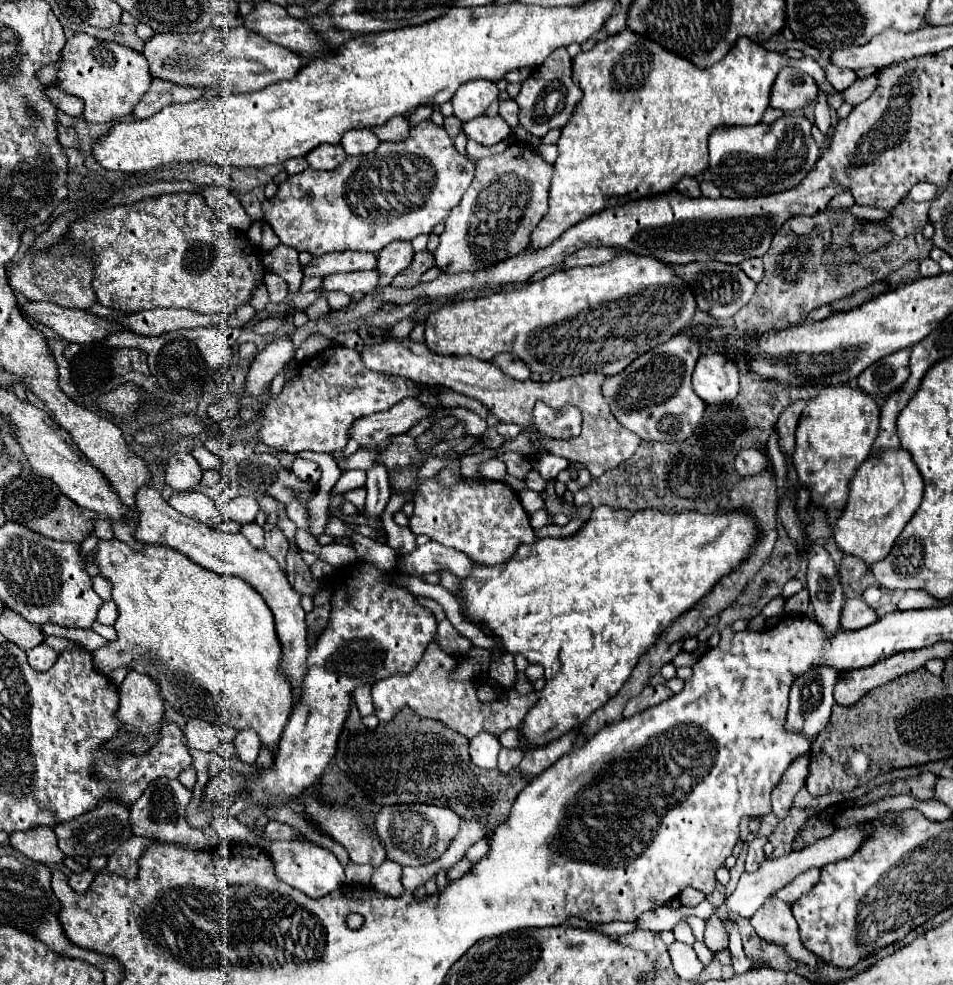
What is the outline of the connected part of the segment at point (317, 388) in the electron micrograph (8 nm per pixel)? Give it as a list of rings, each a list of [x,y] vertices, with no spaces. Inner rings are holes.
[[[331,345],[317,357],[297,365],[295,375],[283,385],[281,393],[269,397],[259,413],[241,425],[233,437],[225,437],[227,443],[265,443],[275,451],[315,451],[315,453],[335,453],[343,451],[349,439],[349,427],[359,417],[387,411],[389,407],[415,397],[429,393],[439,397],[441,387],[437,385],[419,385],[399,375],[377,373],[365,369],[361,357],[355,349],[343,345]]]

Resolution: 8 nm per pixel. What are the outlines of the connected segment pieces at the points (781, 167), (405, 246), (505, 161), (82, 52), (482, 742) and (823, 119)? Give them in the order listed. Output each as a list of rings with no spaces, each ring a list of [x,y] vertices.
[[[785,115],[771,125],[717,127],[709,135],[711,181],[723,197],[763,197],[799,185],[819,159],[819,147],[811,137],[811,121],[801,115]]]
[[[395,240],[385,247],[377,257],[377,271],[381,273],[381,287],[389,285],[393,277],[401,271],[405,271],[413,261],[413,245],[410,241]]]
[[[511,145],[503,153],[497,153],[487,159],[475,159],[475,177],[471,187],[465,191],[461,203],[449,213],[445,221],[445,231],[441,235],[441,243],[435,251],[435,263],[445,273],[461,273],[473,271],[479,265],[493,265],[507,257],[513,257],[525,251],[531,243],[531,233],[537,223],[547,213],[547,195],[551,187],[553,165],[545,163],[541,155],[525,145]]]
[[[75,33],[67,39],[61,59],[63,65],[59,69],[59,85],[67,93],[85,101],[83,117],[93,123],[107,123],[129,115],[151,85],[149,65],[141,53],[117,43],[99,41],[87,33]]]
[[[479,733],[471,739],[469,745],[469,753],[471,753],[471,761],[477,767],[483,769],[495,769],[497,767],[497,757],[501,751],[501,743],[497,735],[491,733]]]
[[[818,89],[817,94],[817,103],[815,105],[815,124],[819,124],[819,117],[820,117],[820,124],[830,124],[830,112],[829,112],[829,105],[827,102],[827,95],[823,92],[823,90]]]

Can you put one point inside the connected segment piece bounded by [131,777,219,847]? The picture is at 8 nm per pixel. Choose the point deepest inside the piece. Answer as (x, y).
(159, 813)

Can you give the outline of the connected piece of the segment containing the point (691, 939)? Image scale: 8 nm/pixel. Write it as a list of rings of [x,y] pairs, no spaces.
[[[680,921],[672,930],[677,941],[693,945],[695,943],[695,936],[685,921]]]

